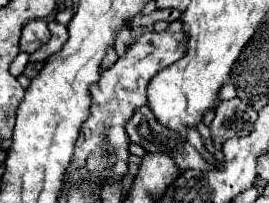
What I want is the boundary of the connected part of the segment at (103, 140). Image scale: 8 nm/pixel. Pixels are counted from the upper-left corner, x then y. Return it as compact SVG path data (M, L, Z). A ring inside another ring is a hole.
M179 20L171 22L163 32L147 32L139 36L129 48L127 54L121 56L109 70L101 72L97 84L91 86L91 116L81 128L79 140L75 144L73 160L67 168L69 180L79 180L81 176L91 176L101 186L107 182L115 182L125 178L127 174L127 158L129 158L129 138L125 132L125 124L131 118L135 108L147 104L147 84L151 76L155 76L165 66L179 60L185 52L185 36Z

